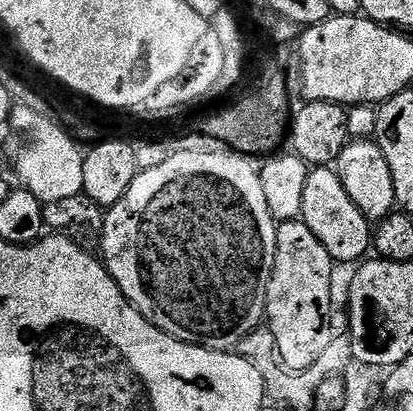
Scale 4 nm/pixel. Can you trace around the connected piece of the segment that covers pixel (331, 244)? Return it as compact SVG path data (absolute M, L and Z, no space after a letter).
M316 167L309 172L306 191L302 191L302 219L306 227L318 235L318 243L326 247L333 262L363 262L373 248L374 233L369 221L358 207L354 207L354 199L346 195L342 179L334 179L334 175L330 175L330 167Z

